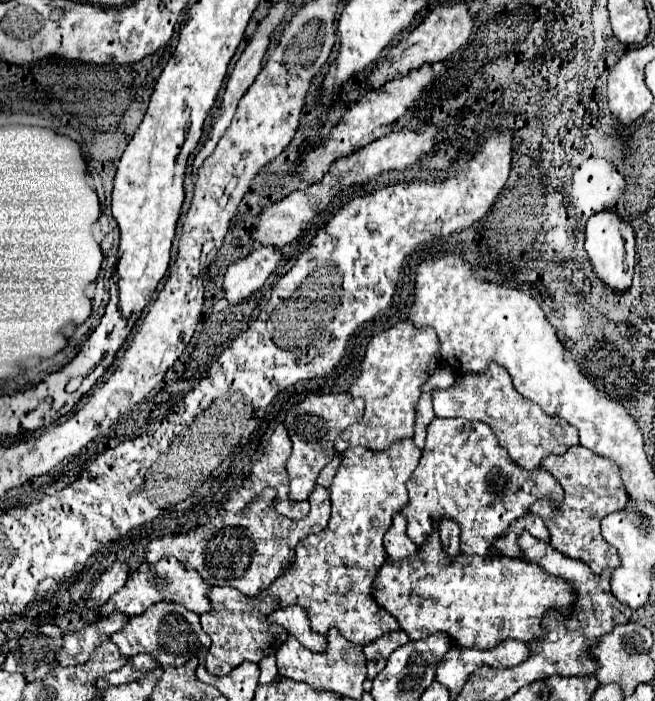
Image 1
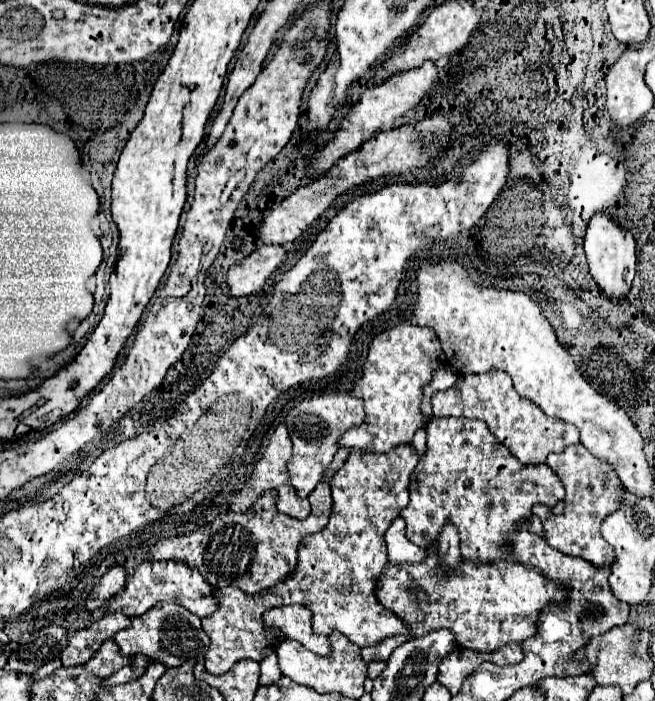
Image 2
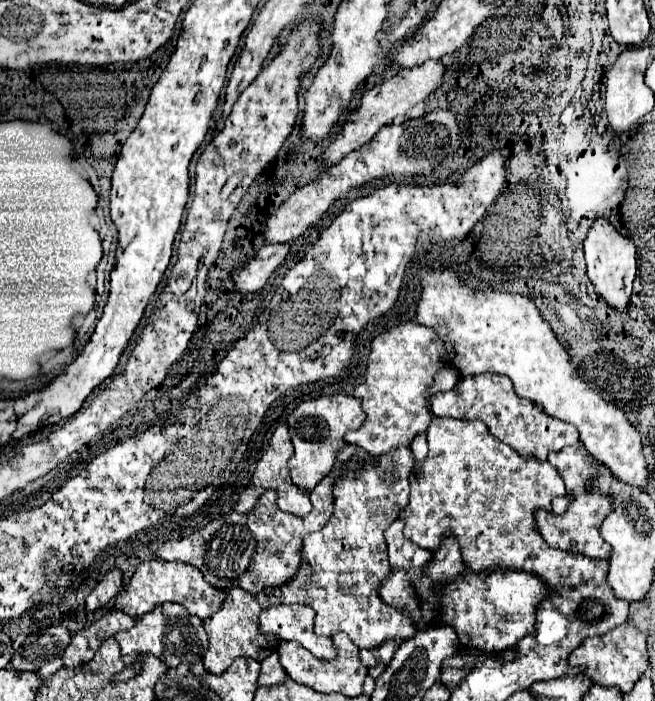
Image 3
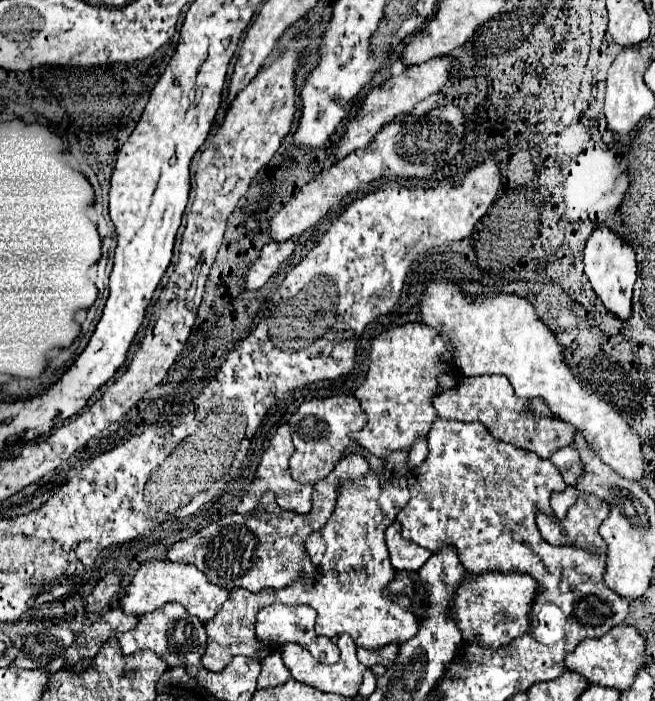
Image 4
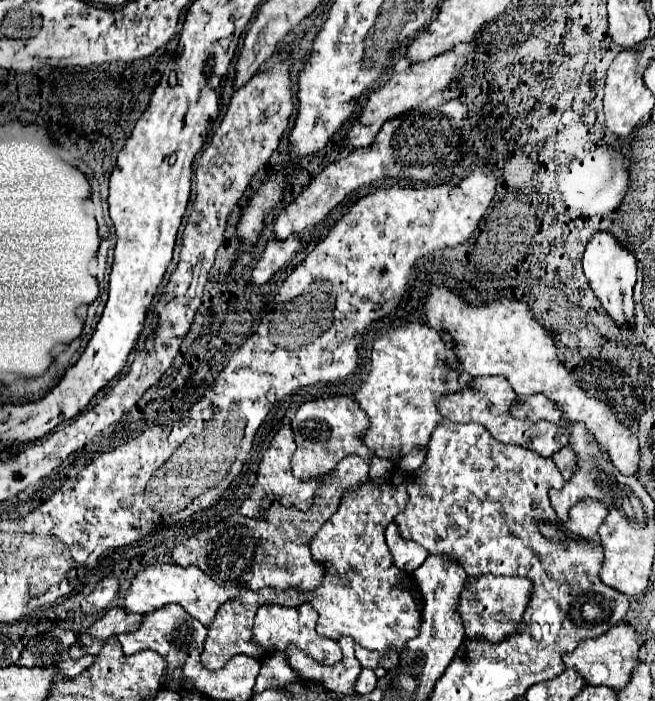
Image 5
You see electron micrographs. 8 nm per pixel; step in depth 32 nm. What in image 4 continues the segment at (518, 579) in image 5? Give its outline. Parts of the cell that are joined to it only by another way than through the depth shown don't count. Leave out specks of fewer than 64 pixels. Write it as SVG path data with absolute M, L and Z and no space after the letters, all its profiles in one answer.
M484 572L484 574L466 574L458 590L450 600L448 616L456 622L462 632L462 642L480 644L486 648L502 648L514 638L530 630L530 610L532 600L536 600L538 582L530 574L520 572Z

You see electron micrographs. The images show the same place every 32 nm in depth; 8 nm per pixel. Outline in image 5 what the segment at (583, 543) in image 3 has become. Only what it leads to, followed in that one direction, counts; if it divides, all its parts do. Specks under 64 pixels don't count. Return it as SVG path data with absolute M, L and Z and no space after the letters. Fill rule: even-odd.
M564 446L562 450L558 450L554 456L552 456L554 464L558 466L558 470L562 472L564 480L568 482L572 478L572 472L576 470L576 452L572 452L570 446ZM586 498L586 500L580 500L570 510L568 522L550 524L548 520L540 520L540 532L548 540L560 540L560 538L568 536L568 538L576 538L576 540L600 542L598 526L604 522L606 514L608 514L608 508L602 502L598 502L594 498Z

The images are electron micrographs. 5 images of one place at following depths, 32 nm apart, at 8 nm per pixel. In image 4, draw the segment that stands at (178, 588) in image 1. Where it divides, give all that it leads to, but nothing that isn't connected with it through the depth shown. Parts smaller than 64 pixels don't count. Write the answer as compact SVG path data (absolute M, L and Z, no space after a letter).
M150 560L136 570L136 574L128 586L128 592L120 600L120 608L128 614L142 616L146 612L152 612L152 610L164 606L166 602L178 602L190 614L198 616L202 622L208 622L218 612L220 604L228 596L230 596L230 590L224 590L224 588L218 588L216 584L210 584L208 578L202 576L202 572L192 564L178 564L178 562L168 562L168 560Z

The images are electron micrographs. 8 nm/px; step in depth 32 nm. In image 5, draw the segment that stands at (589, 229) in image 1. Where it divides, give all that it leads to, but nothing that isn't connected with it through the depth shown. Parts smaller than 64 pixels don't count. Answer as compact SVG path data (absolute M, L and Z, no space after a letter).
M596 232L584 250L584 274L596 294L596 298L602 302L604 310L618 322L632 322L634 320L634 302L632 302L632 288L636 284L636 258L634 252L626 246L620 246L620 242L608 234L608 232Z

